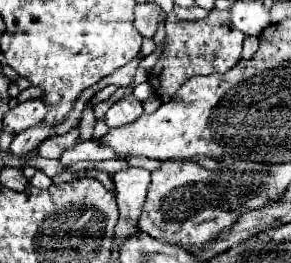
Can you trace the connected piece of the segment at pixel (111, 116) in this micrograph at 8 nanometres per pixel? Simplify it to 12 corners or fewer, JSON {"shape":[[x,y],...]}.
{"shape":[[124,95],[108,109],[108,127],[122,127],[142,115],[142,103]]}

